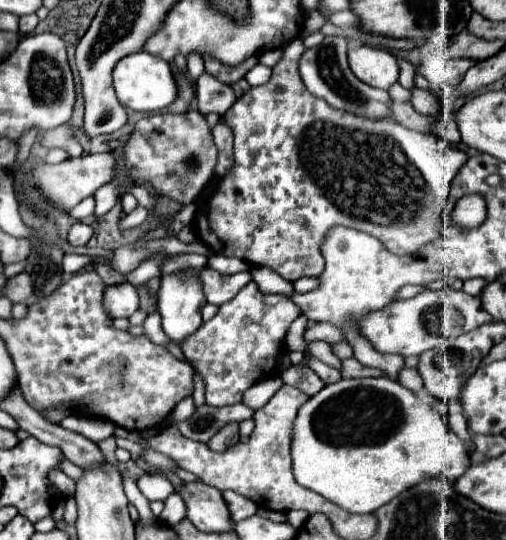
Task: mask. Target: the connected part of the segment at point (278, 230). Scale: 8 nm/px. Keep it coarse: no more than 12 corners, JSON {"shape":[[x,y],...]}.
{"shape":[[298,72],[224,114],[196,210],[214,254],[320,276],[332,226],[392,254],[442,236],[468,158],[332,108]]}

